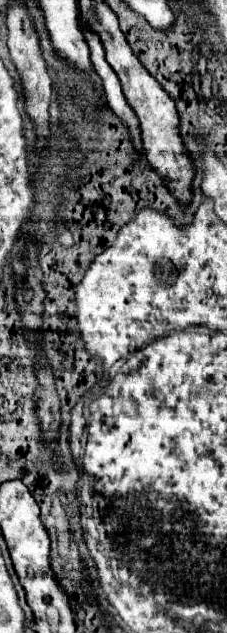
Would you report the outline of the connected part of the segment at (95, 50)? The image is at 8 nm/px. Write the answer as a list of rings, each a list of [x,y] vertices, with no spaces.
[[[82,26],[82,34],[86,34],[86,42],[90,46],[90,58],[92,58],[92,66],[96,70],[96,74],[102,78],[104,82],[104,94],[106,94],[106,102],[108,108],[122,120],[122,124],[126,124],[128,132],[130,132],[130,140],[134,142],[134,150],[142,152],[142,140],[140,140],[140,126],[138,126],[138,118],[132,112],[132,108],[128,106],[122,88],[120,88],[120,80],[116,76],[116,72],[110,68],[110,64],[104,58],[104,46],[100,42],[100,38],[92,32],[86,30],[86,26]]]

